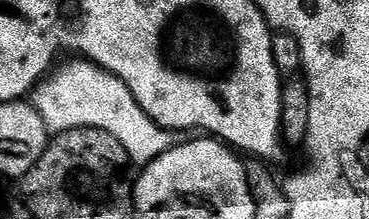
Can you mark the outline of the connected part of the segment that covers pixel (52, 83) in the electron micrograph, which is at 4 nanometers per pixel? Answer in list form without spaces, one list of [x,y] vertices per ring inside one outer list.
[[[70,58],[67,60],[70,61],[63,68],[55,67],[49,75],[39,80],[32,93],[34,108],[51,133],[67,132],[70,128],[99,128],[112,134],[112,138],[116,138],[116,142],[120,142],[120,146],[124,146],[124,150],[128,150],[128,158],[131,165],[134,166],[150,164],[156,158],[164,155],[169,148],[174,147],[175,133],[171,129],[162,128],[152,118],[148,118],[148,114],[144,114],[140,102],[136,102],[136,98],[132,98],[132,90],[128,90],[128,86],[124,86],[124,82],[120,82],[120,78],[116,78],[108,70],[98,68],[88,59]]]

